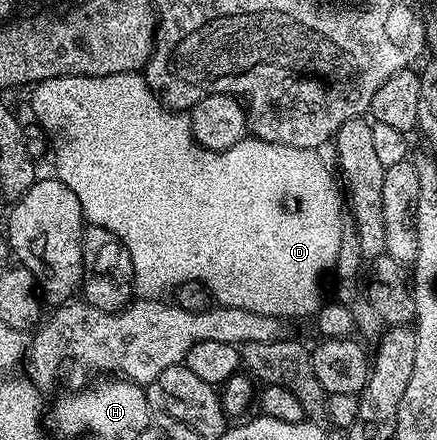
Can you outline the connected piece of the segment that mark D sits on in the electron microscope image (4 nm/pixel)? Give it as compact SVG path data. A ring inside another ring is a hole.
M140 73L132 74L116 74L115 76L63 76L62 78L52 78L51 80L43 80L36 83L32 87L33 93L33 114L37 117L36 125L45 132L46 135L55 143L57 141L57 170L55 177L63 184L67 184L67 188L71 188L71 192L75 192L76 198L79 200L79 208L83 212L86 223L90 226L102 226L107 228L107 232L111 232L123 244L123 248L127 248L127 252L131 256L131 264L133 265L133 284L134 287L144 297L160 299L168 292L176 291L177 287L182 286L185 282L202 282L211 293L214 299L222 306L230 306L231 308L247 308L247 312L259 312L263 316L275 316L282 320L290 320L289 318L305 318L314 315L323 305L321 299L321 277L325 273L332 271L336 264L336 256L339 255L341 217L343 215L343 200L339 195L339 186L335 181L335 174L325 167L325 162L320 158L317 150L304 150L303 148L291 148L290 146L280 146L279 144L271 144L264 142L261 138L246 136L239 144L235 144L227 150L220 152L216 150L204 150L200 144L193 138L193 123L184 113L169 109L153 90L145 83L144 77Z

